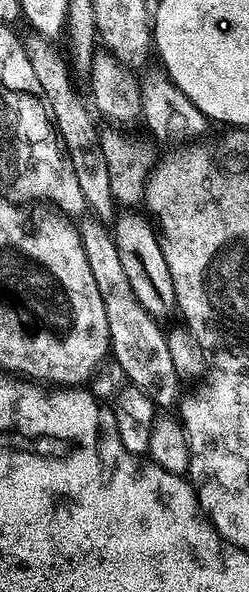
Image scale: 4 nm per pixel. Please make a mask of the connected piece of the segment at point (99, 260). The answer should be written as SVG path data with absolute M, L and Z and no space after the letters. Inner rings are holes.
M90 212L82 213L77 220L77 232L87 256L88 266L94 275L95 286L103 298L103 310L107 310L107 326L109 327L109 347L112 359L117 360L122 367L122 374L128 383L151 398L158 409L165 410L178 403L183 388L175 374L175 365L171 363L171 354L165 341L166 329L160 328L158 321L135 298L131 290L127 274L120 265L120 259L110 229L104 221ZM178 384L178 385L177 385Z

